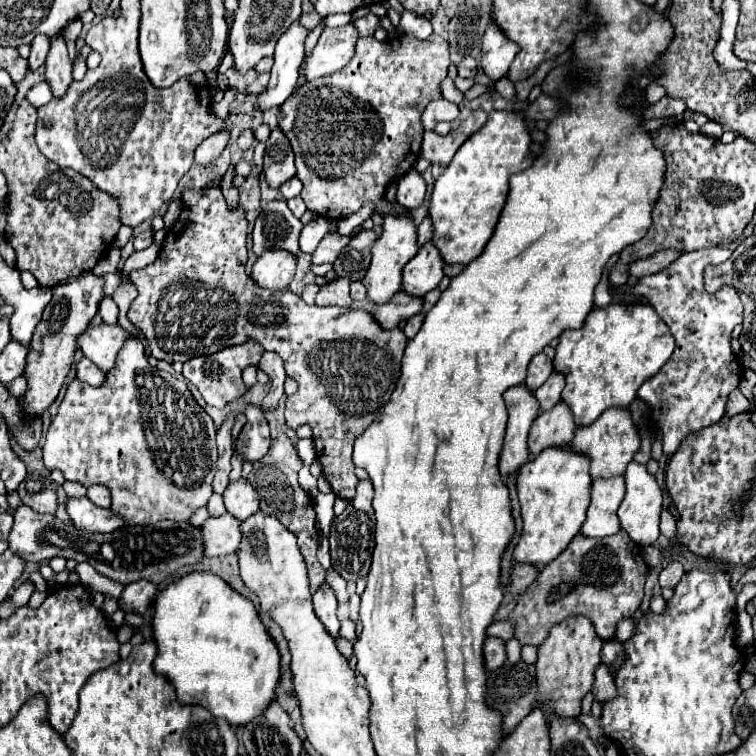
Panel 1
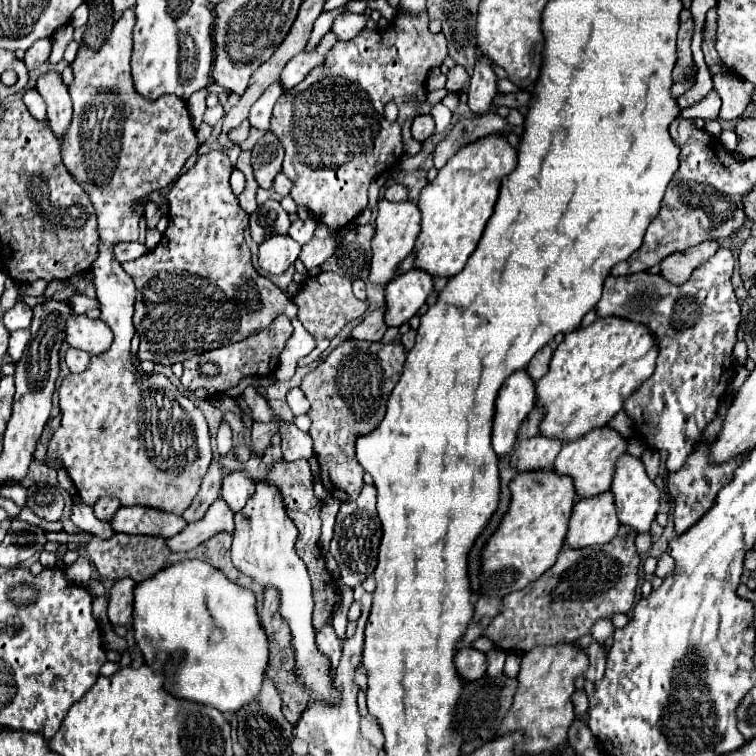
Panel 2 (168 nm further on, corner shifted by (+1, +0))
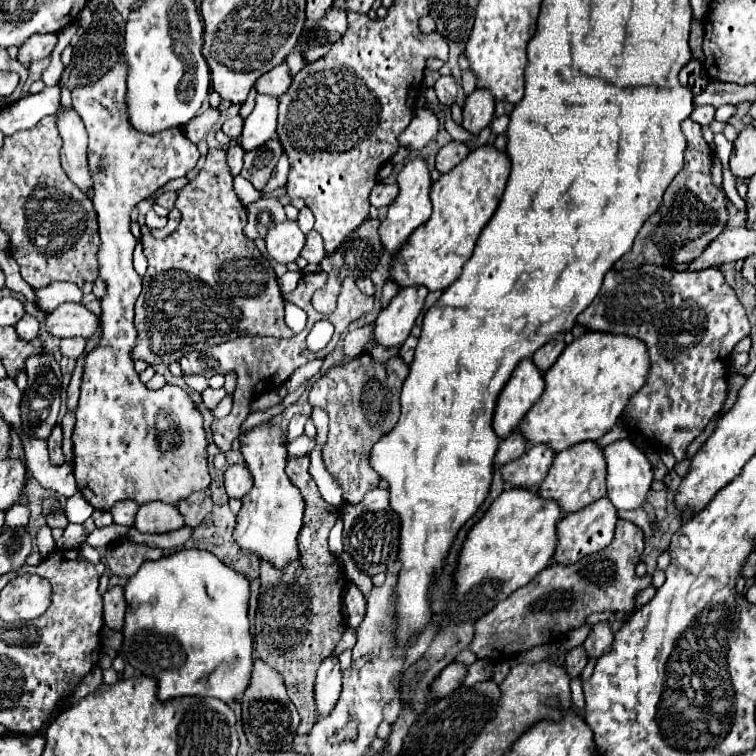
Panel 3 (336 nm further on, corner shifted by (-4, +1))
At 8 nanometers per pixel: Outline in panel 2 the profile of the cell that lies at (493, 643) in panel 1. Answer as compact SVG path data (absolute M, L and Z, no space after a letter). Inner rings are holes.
M460 647L456 651L456 657L454 657L454 665L456 665L456 671L458 671L458 677L468 683L468 681L476 681L484 675L486 671L486 657L484 653L472 649L472 647Z

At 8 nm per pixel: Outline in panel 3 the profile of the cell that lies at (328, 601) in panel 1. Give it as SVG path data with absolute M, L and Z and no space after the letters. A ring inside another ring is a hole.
M327 656L317 672L315 680L315 702L317 702L317 714L325 716L333 710L333 706L339 700L341 694L341 666L337 656Z

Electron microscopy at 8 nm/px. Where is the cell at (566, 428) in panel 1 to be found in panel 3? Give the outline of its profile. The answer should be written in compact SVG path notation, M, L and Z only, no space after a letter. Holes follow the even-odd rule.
M535 444L525 452L525 456L501 468L503 480L515 488L537 488L545 480L553 460L555 452L547 444Z

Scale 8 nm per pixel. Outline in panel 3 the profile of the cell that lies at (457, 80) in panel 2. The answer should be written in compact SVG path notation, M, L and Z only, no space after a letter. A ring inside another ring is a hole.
M451 74L441 76L435 82L435 92L437 92L437 98L439 98L441 104L445 104L445 106L455 104L455 98L457 98L457 82L455 82L455 78Z

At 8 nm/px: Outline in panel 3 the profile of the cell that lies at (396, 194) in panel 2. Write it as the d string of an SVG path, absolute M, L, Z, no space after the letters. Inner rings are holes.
M377 184L375 188L373 188L373 192L371 192L371 204L373 206L377 206L377 208L381 208L381 206L389 206L395 198L397 198L397 194L399 194L399 186L397 184Z

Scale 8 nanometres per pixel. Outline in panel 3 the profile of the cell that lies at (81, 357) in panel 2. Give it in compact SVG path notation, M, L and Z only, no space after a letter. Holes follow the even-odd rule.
M63 338L61 340L61 352L65 358L81 358L81 354L85 352L85 346L87 346L87 340L81 340L81 338Z

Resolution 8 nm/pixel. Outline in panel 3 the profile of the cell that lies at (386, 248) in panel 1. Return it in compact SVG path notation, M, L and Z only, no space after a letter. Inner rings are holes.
M423 158L411 160L405 164L405 168L399 172L397 176L397 184L399 184L399 196L393 200L393 204L389 206L387 218L381 222L379 226L379 236L381 236L381 244L383 248L389 252L389 256L393 258L403 244L409 240L409 236L429 220L431 216L431 200L429 200L429 188L431 188L431 176L429 176L429 168L425 164Z

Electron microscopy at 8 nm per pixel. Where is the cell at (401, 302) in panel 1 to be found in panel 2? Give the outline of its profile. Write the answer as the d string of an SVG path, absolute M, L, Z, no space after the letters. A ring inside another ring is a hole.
M384 307L374 309L370 315L366 315L350 333L350 339L358 341L380 341L382 335L386 333L386 323L384 323Z

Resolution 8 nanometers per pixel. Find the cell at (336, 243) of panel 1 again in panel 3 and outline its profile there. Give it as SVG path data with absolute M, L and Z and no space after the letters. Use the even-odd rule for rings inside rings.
M311 230L309 234L307 234L307 244L305 244L305 248L301 250L301 256L309 262L309 264L321 264L321 260L325 258L325 246L323 246L323 240L321 240L321 236L315 232L315 230Z

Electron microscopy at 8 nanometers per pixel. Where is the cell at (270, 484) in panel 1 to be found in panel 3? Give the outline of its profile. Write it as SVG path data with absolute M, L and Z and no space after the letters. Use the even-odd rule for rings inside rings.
M309 456L289 460L285 472L289 480L301 490L305 500L303 528L299 532L303 570L299 574L299 582L287 582L287 572L281 576L271 576L271 564L261 562L261 594L255 616L255 650L265 664L283 676L287 694L301 716L297 734L307 734L317 720L313 692L317 668L321 660L333 652L347 628L343 622L343 594L347 580L339 560L327 548L327 536L339 516L339 510L321 498L319 488L309 474Z

